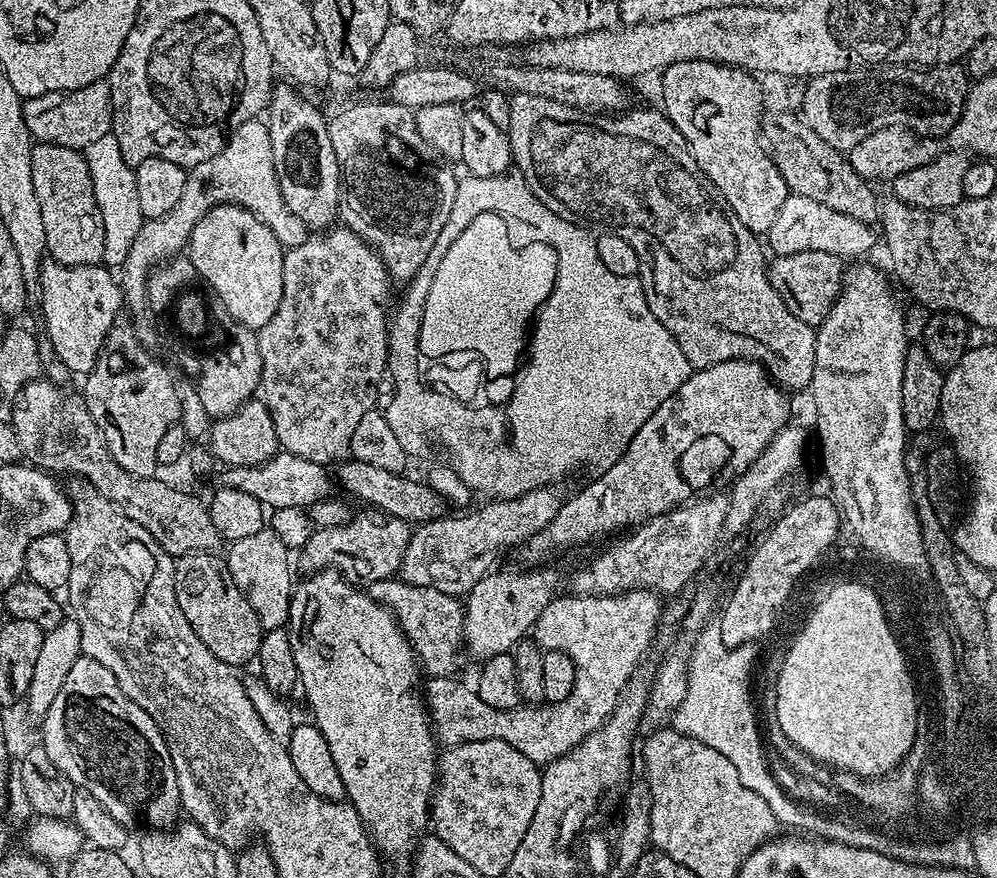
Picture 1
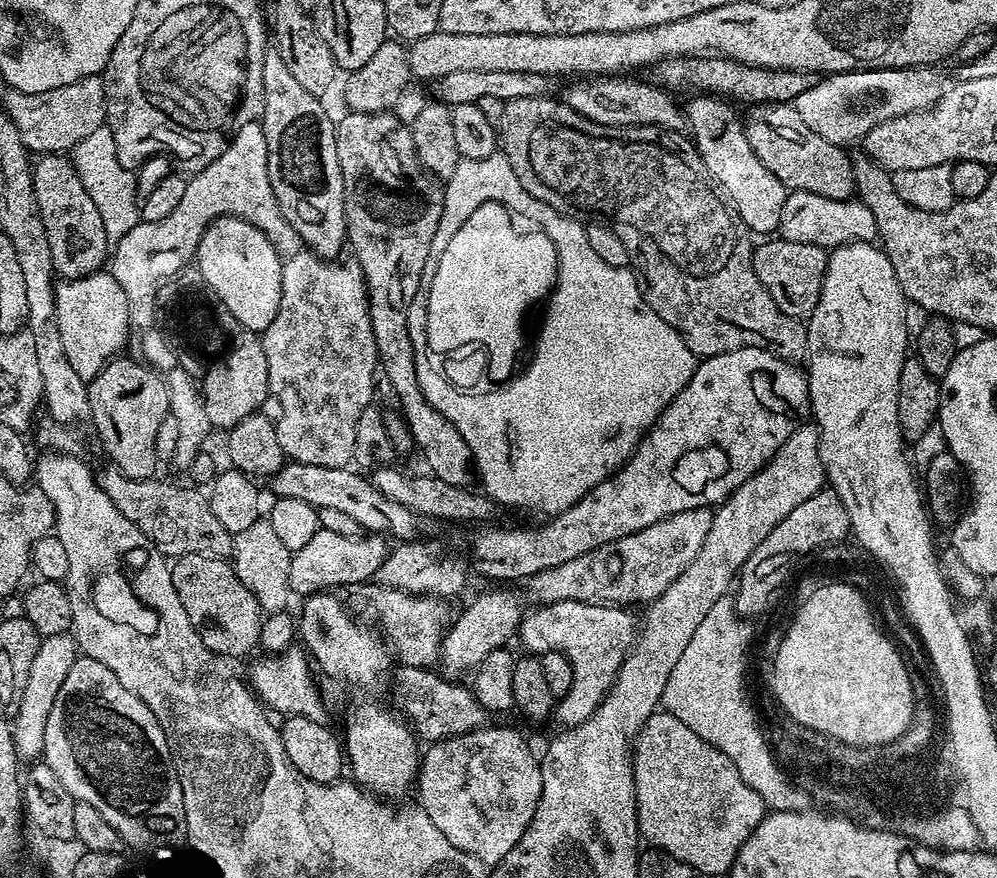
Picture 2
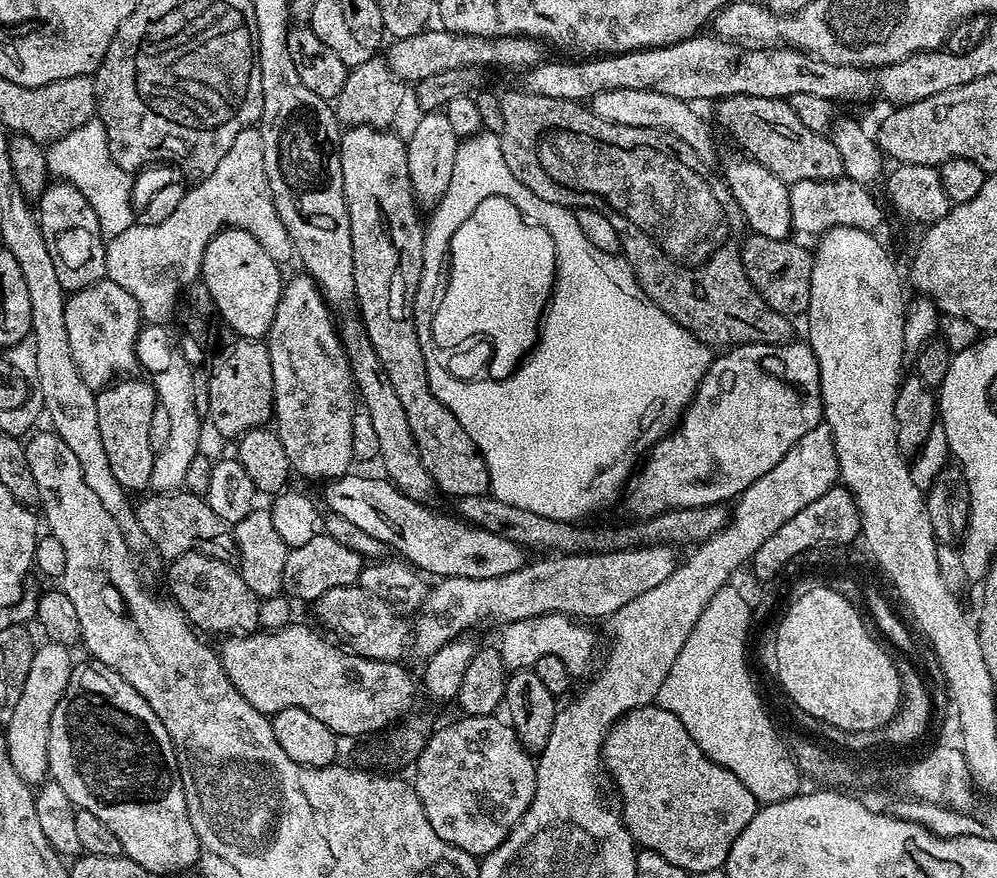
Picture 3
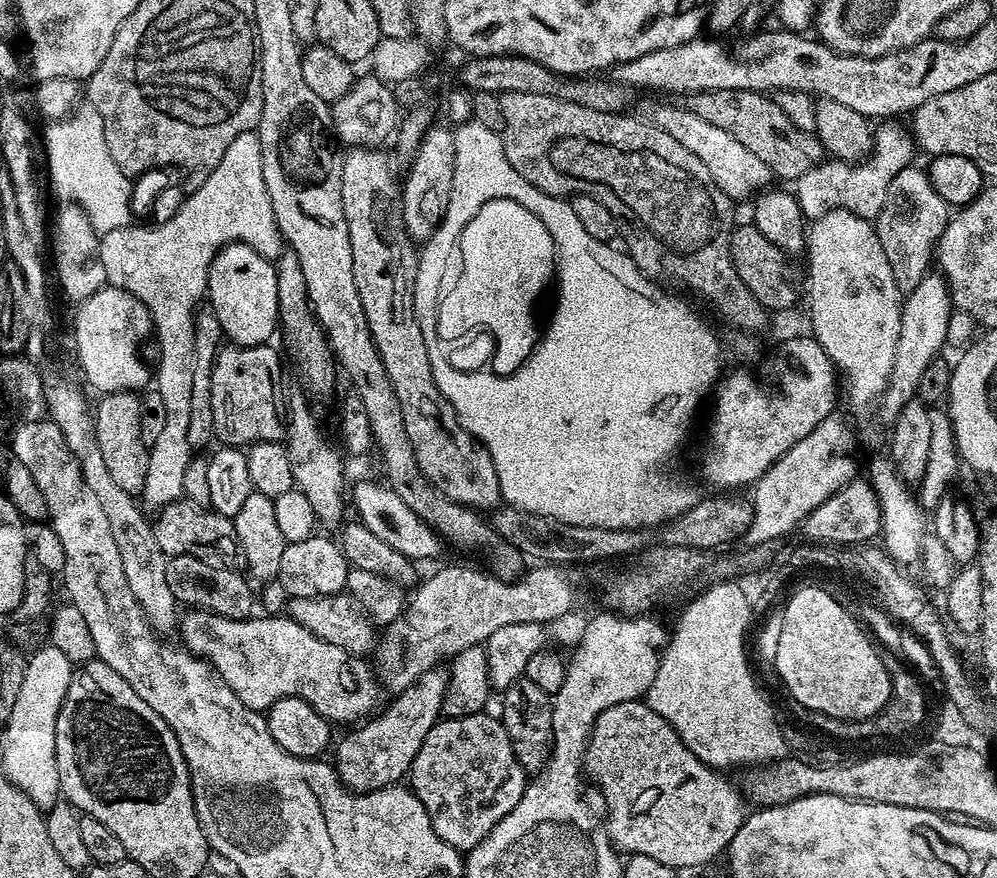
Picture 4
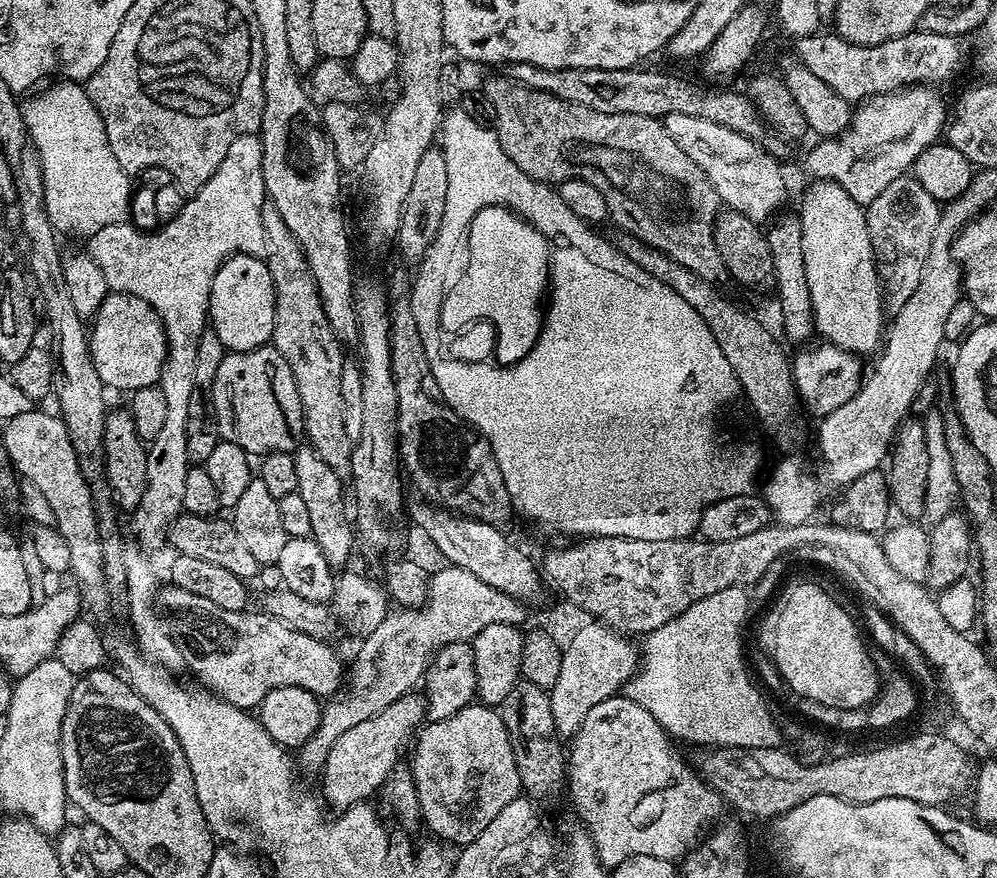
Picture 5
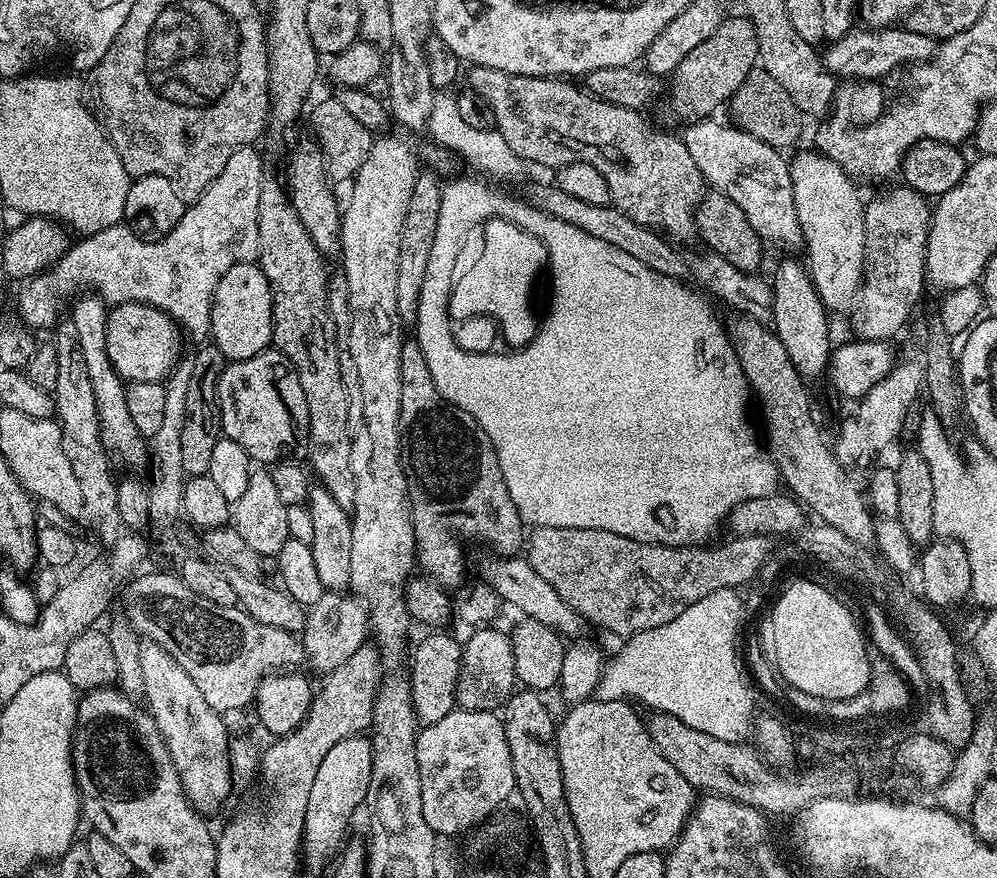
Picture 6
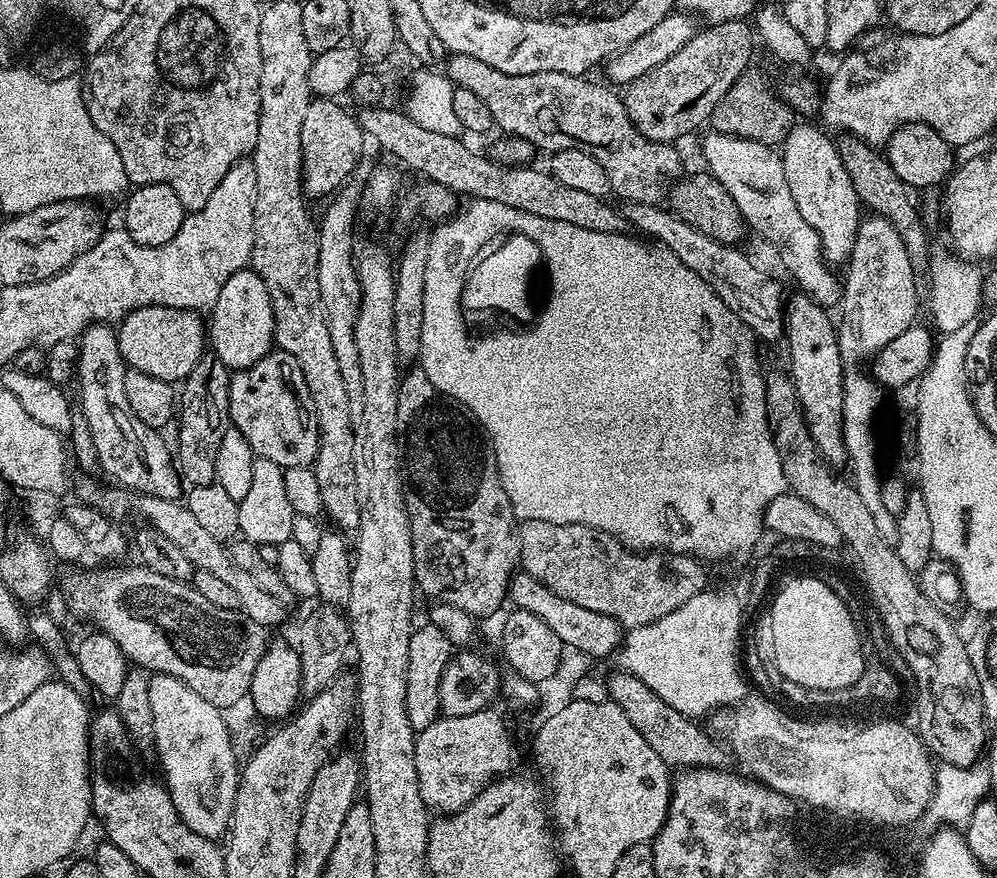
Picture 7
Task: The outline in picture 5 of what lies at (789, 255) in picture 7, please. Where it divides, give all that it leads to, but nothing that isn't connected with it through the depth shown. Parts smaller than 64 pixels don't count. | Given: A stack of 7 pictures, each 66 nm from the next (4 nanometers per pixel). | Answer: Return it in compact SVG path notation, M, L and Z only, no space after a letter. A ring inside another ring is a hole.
M671 113L662 120L666 134L698 162L698 167L710 178L725 209L742 214L754 223L763 225L781 211L788 200L788 184L780 164L761 145L750 137L735 133L718 122L689 114Z

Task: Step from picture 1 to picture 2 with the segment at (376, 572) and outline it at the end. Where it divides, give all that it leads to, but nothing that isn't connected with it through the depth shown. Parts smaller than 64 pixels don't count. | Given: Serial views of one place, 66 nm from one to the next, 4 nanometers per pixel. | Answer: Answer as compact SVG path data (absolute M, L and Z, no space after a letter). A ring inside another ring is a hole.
M321 528L314 534L314 538L310 538L310 542L306 542L306 546L302 546L302 550L292 554L290 586L293 593L297 597L300 595L300 598L307 598L315 592L340 590L336 588L369 583L388 556L390 544L387 542L389 543L380 534L346 536Z

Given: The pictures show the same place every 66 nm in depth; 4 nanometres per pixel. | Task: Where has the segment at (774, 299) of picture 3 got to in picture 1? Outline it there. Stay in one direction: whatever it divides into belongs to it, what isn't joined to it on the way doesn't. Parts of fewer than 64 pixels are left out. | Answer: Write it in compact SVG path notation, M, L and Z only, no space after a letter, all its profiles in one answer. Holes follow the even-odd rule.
M802 250L802 254L776 256L773 261L767 265L770 286L774 286L778 298L786 302L786 310L802 322L819 326L840 296L846 279L845 261L834 254L826 254L826 250Z

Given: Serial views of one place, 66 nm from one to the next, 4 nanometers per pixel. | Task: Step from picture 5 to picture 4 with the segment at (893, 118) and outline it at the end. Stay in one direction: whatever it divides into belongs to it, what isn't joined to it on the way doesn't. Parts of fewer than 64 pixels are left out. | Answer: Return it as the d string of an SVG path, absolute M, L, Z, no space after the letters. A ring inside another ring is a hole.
M884 122L881 123L884 125L880 129L875 129L871 155L867 158L859 162L828 158L795 179L794 195L796 201L800 203L800 209L804 211L805 217L815 218L835 208L844 208L848 212L858 214L863 220L875 221L876 216L882 210L882 202L886 202L886 190L890 186L890 182L894 182L894 174L898 174L903 168L907 168L913 163L914 141L909 129L905 125L903 128L902 125L896 123L900 122Z

